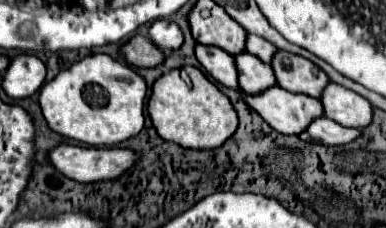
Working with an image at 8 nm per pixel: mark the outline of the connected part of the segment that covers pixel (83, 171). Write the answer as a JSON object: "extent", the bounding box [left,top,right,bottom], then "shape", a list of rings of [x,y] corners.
{"extent":[49,144,139,182],"shape":[[[61,144],[49,152],[53,166],[77,182],[115,180],[137,164],[139,154],[129,148],[91,148]]]}

